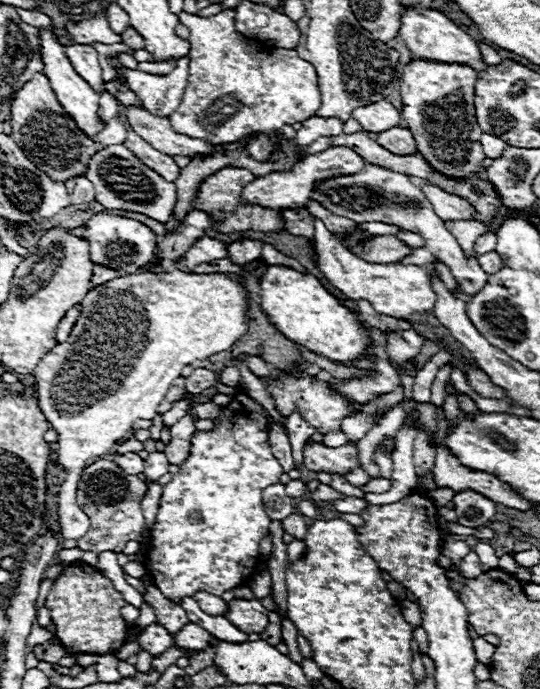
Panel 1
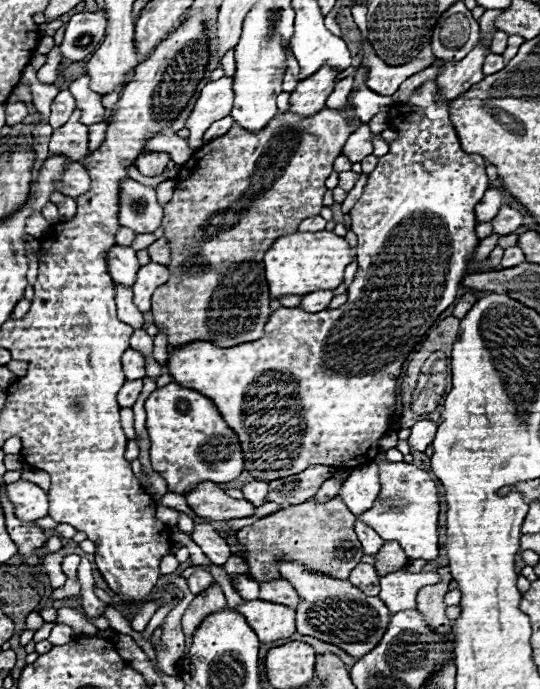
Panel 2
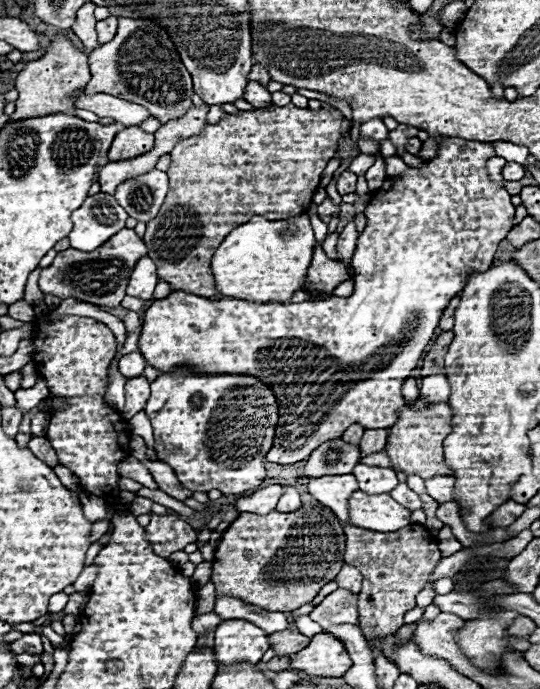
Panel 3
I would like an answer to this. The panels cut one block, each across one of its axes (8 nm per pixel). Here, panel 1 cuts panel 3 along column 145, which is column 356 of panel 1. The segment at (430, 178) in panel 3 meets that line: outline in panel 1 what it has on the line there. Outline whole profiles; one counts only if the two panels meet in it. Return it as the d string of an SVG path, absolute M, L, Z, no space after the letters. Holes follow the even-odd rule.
M266 266L266 272L260 276L258 284L260 284L260 292L258 292L260 310L268 316L270 324L276 326L292 342L296 342L296 344L300 344L316 354L322 354L322 356L330 358L332 362L356 360L372 344L366 330L358 322L358 316L354 312L350 312L348 308L344 308L332 294L328 294L326 288L312 274L300 274L300 272L286 268L286 266Z

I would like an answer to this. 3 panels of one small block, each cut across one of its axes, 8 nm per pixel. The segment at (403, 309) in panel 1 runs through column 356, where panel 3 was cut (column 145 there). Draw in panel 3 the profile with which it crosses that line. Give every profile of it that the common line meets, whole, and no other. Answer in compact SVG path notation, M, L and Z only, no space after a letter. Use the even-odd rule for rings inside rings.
M146 256L146 258L140 258L140 260L138 260L138 264L136 264L136 268L134 268L132 276L130 276L126 294L128 294L128 296L134 296L134 298L150 300L156 284L158 284L156 266L154 266L154 262Z

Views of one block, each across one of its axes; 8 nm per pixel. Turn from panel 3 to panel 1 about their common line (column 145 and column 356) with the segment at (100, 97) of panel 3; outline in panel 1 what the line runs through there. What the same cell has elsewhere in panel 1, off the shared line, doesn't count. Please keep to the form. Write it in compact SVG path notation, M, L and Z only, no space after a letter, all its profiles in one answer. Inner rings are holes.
M386 100L354 108L352 118L360 122L362 130L366 132L384 132L386 128L398 126L400 112Z

